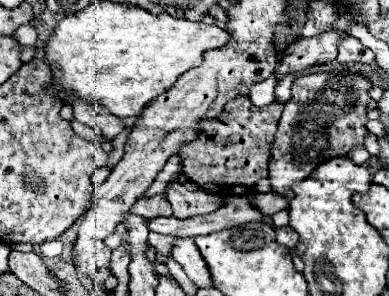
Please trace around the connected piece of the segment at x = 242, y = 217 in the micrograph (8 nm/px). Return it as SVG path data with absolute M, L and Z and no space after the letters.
M230 196L228 204L220 206L218 210L206 214L206 216L194 216L186 220L178 218L158 218L148 220L148 226L152 232L158 234L172 234L172 236L200 236L200 234L212 234L224 228L240 226L250 220L262 220L260 212L248 204L244 196Z

